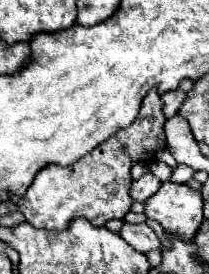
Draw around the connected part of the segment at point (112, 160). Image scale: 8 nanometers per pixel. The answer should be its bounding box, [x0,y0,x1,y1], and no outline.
[17,90,167,230]

